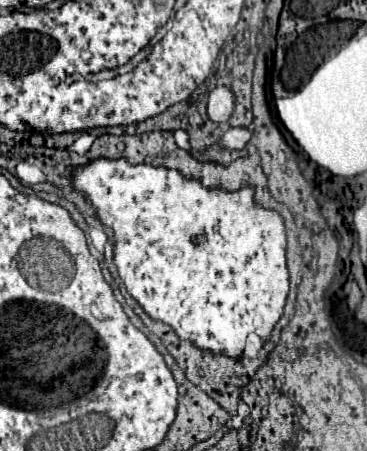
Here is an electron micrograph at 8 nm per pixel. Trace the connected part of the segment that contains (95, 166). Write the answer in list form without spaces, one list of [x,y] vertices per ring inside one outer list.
[[[96,159],[88,163],[86,167],[78,169],[72,177],[72,185],[76,191],[84,193],[92,207],[96,209],[98,219],[114,229],[114,263],[118,267],[118,273],[128,289],[128,293],[142,305],[142,309],[156,321],[162,321],[170,325],[182,339],[190,339],[200,349],[210,349],[216,353],[226,353],[230,357],[238,357],[244,349],[244,341],[248,333],[258,333],[262,341],[266,341],[276,325],[276,321],[282,317],[286,295],[288,295],[288,269],[286,269],[286,239],[284,239],[284,223],[282,217],[276,211],[268,211],[254,205],[252,189],[242,187],[240,191],[226,193],[220,189],[206,189],[194,179],[184,179],[178,171],[164,169],[164,167],[152,167],[152,165],[130,165],[124,159]]]

